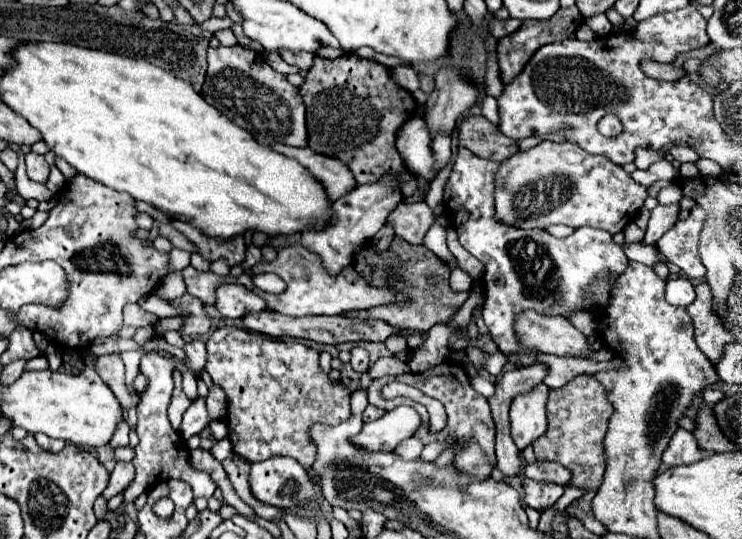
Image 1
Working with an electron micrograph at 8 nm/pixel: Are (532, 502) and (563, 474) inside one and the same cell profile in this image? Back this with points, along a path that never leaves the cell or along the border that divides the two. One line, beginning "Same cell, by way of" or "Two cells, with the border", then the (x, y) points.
Two cells, with the border (522, 476), (533, 480), (538, 480), (539, 482), (554, 482), (555, 484), (560, 484), (564, 487)

